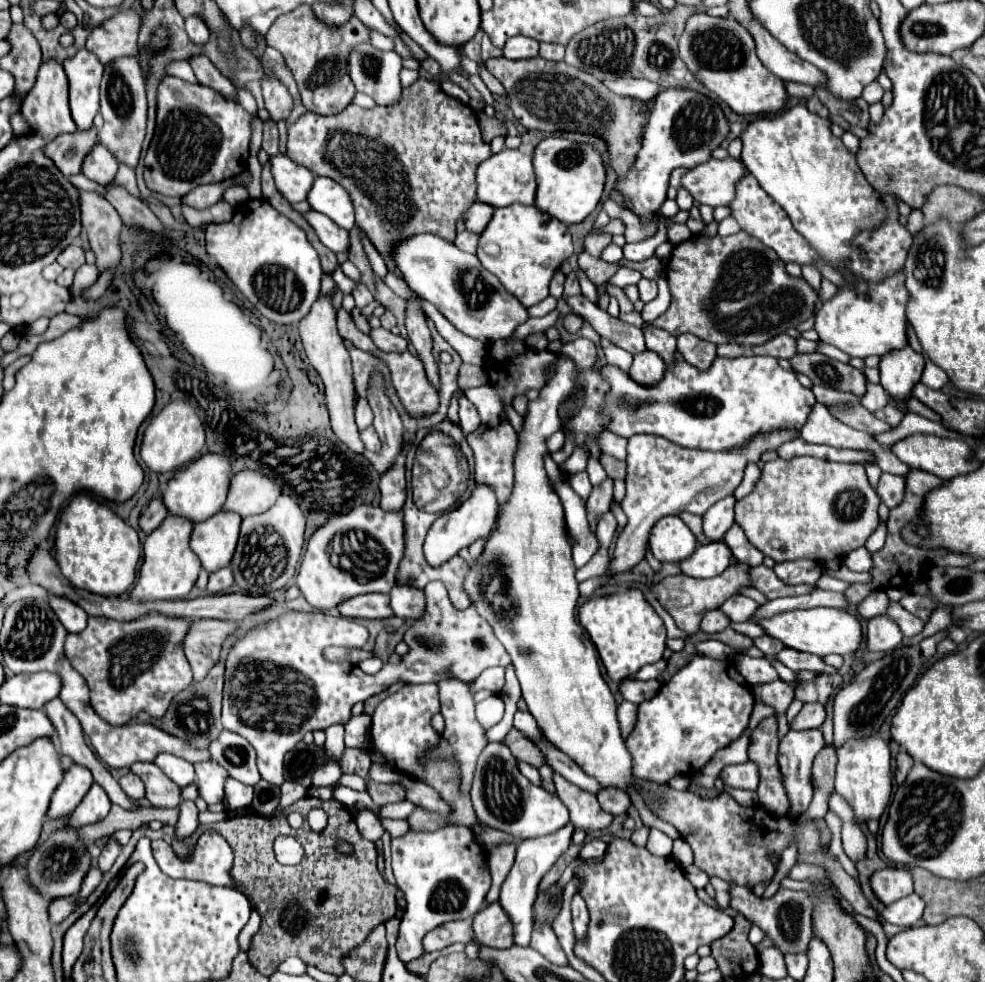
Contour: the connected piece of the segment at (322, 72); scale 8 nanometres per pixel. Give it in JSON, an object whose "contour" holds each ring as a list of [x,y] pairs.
{"contour":[[[308,5],[299,6],[292,10],[292,14],[280,16],[266,34],[266,44],[276,48],[292,70],[302,104],[316,114],[338,114],[352,102],[356,88],[348,74],[348,58],[354,46],[364,42],[370,42],[370,28],[358,18],[352,18],[342,26],[330,26],[316,18]]]}

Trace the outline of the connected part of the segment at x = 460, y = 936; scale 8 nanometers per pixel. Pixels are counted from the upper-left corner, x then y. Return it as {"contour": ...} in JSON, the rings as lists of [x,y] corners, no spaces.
{"contour":[[[468,918],[468,922],[448,922],[428,932],[422,940],[422,946],[424,952],[436,952],[454,942],[470,942],[470,940],[472,940],[472,920]]]}

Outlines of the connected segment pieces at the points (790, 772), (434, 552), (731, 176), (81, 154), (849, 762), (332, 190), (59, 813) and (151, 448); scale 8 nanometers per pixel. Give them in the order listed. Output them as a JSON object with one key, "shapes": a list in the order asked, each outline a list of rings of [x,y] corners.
{"shapes":[[[[790,730],[778,750],[778,766],[782,774],[782,782],[790,800],[788,814],[800,816],[806,812],[812,800],[812,784],[810,770],[814,756],[822,750],[824,738],[822,732],[816,730]]],[[[476,486],[472,490],[472,496],[466,502],[462,502],[454,510],[444,512],[432,524],[432,528],[426,536],[426,562],[434,568],[448,562],[464,546],[470,546],[476,538],[486,536],[494,524],[494,518],[496,518],[496,496],[492,496],[492,490],[488,490],[484,486]]],[[[740,158],[708,160],[682,178],[682,186],[694,196],[696,202],[708,206],[728,206],[736,198],[738,182],[748,174]]],[[[92,126],[88,130],[76,130],[72,134],[60,134],[46,146],[46,154],[56,162],[56,166],[66,174],[80,174],[82,162],[92,152],[98,142],[98,130]]],[[[880,736],[846,740],[836,748],[836,792],[842,794],[854,808],[858,820],[866,822],[870,818],[880,818],[890,794],[892,794],[892,774],[890,774],[890,746]]],[[[316,178],[308,194],[308,202],[316,212],[332,218],[340,228],[354,228],[356,212],[352,206],[352,198],[338,182],[332,182],[330,178]]],[[[78,764],[68,768],[64,774],[64,782],[56,788],[56,792],[52,796],[46,816],[54,820],[54,818],[64,818],[64,816],[72,814],[92,784],[94,784],[94,780],[92,780],[92,774],[88,768],[78,766]]],[[[186,402],[168,404],[158,416],[154,416],[144,430],[144,440],[140,446],[140,458],[152,472],[170,472],[184,464],[194,462],[204,446],[204,426],[198,414]]]]}

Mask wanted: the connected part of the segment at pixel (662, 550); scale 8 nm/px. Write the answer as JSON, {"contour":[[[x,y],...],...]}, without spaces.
{"contour":[[[666,516],[650,532],[650,552],[660,562],[682,562],[690,558],[698,542],[678,516]]]}

